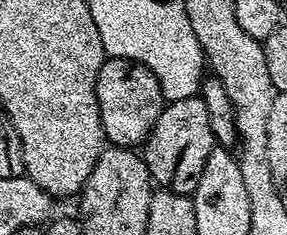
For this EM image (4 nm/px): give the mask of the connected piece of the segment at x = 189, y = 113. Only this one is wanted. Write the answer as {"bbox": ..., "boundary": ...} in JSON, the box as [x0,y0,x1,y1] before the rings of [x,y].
{"bbox":[143,97,215,196],"boundary":[[[200,97],[166,103],[159,121],[155,121],[153,132],[143,144],[143,158],[149,170],[150,180],[158,188],[192,196],[199,185],[199,173],[207,165],[207,157],[215,150],[207,108]]]}

